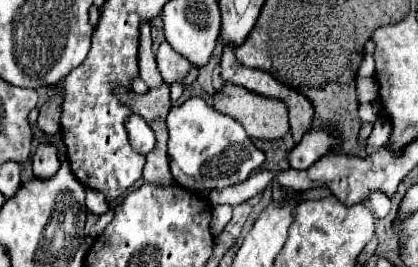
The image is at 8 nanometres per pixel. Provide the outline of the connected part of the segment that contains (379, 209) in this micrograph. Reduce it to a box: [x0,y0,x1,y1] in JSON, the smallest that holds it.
[370,193,392,219]

